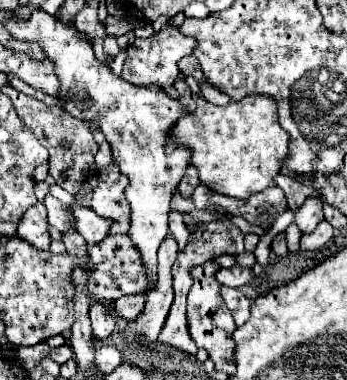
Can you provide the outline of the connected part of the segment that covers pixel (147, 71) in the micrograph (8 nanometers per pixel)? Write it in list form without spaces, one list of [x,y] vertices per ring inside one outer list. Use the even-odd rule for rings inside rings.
[[[167,24],[163,26],[155,36],[151,38],[135,38],[135,42],[127,48],[127,60],[125,60],[125,66],[123,66],[123,74],[121,78],[131,82],[131,84],[139,84],[139,86],[145,86],[145,84],[157,84],[161,88],[169,88],[173,86],[173,82],[177,80],[179,76],[179,68],[177,68],[177,62],[191,54],[193,52],[193,46],[195,46],[195,38],[189,38],[189,36],[183,36],[179,32],[177,26],[173,24]]]

